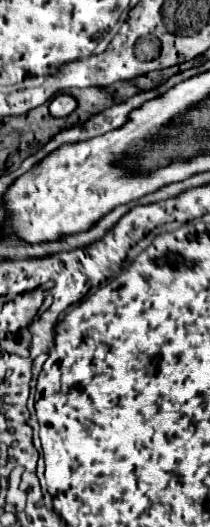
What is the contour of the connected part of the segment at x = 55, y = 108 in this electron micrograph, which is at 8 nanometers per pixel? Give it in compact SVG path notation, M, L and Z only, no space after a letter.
M56 94L52 100L50 100L50 114L56 116L56 118L62 118L62 116L68 116L72 110L76 108L76 100L68 94Z

